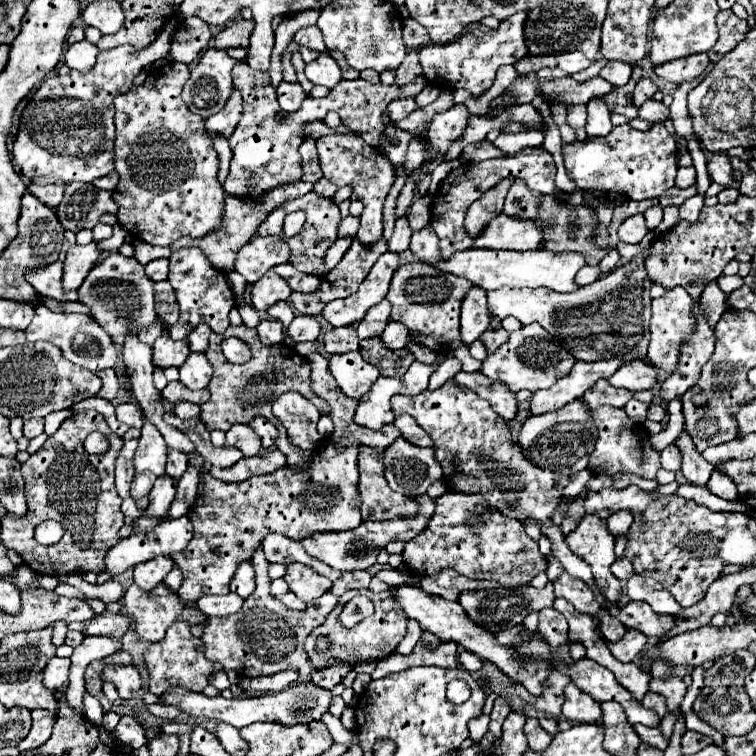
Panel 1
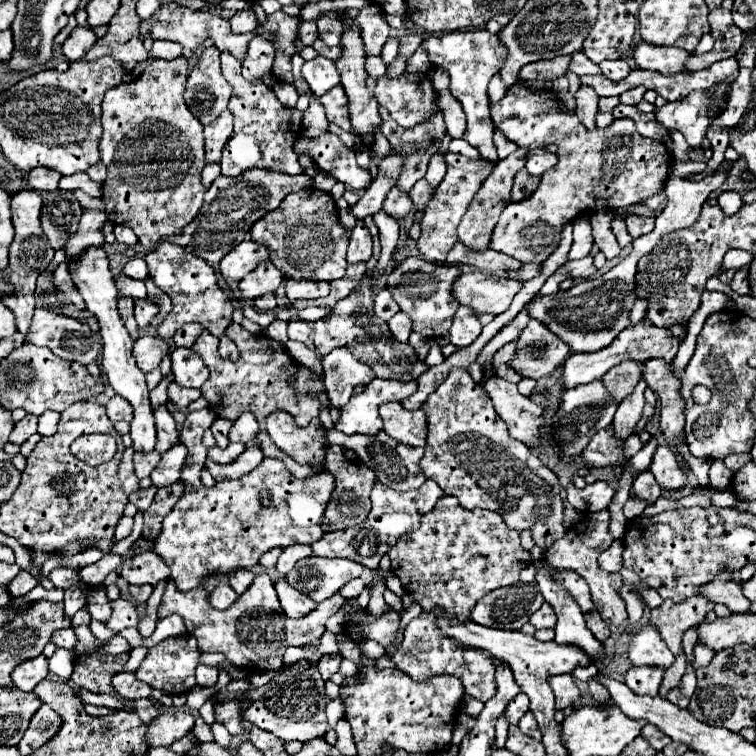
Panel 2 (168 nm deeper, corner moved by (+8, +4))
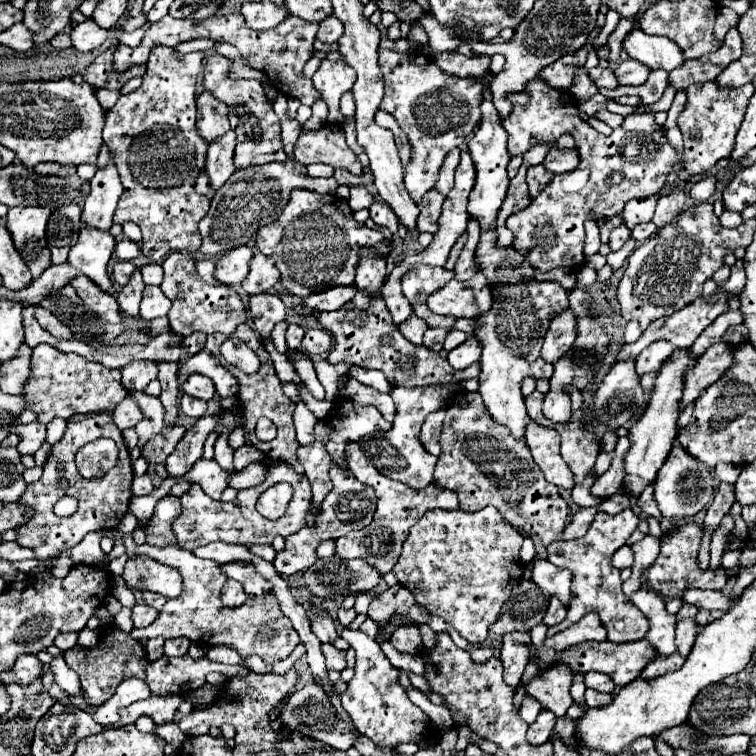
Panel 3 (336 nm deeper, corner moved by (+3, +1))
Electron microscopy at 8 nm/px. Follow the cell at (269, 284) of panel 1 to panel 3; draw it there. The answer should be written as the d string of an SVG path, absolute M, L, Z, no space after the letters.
M254 248L254 262L250 264L250 272L242 282L242 288L252 296L252 294L268 292L278 280L280 280L280 272L274 266L274 260L268 256L262 256Z

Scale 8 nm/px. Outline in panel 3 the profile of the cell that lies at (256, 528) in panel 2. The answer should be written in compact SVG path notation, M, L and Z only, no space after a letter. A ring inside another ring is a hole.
M274 462L274 464L268 464L266 480L262 484L238 490L238 496L230 502L212 500L198 484L190 484L188 492L182 494L182 514L172 524L172 530L176 534L178 548L190 550L190 552L194 552L198 546L204 546L204 544L210 544L210 542L226 542L226 544L242 544L242 546L272 544L276 536L288 538L288 536L296 534L304 526L304 516L308 514L310 506L312 506L312 491L307 476L296 474L293 467L286 462ZM276 482L288 482L292 486L294 494L292 494L292 500L288 504L286 514L280 520L270 522L270 520L264 520L264 516L258 514L254 504L256 504L258 496Z

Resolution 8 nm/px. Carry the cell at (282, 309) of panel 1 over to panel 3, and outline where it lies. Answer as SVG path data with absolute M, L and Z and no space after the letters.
M254 294L250 296L250 312L252 312L252 320L254 320L254 330L262 336L262 338L270 338L272 330L280 320L284 320L286 308L284 302L280 300L280 296L274 294Z

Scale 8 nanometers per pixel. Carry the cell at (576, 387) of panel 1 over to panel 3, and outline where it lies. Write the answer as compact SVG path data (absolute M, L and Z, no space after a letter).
M738 260L736 266L732 266L732 276L730 276L730 280L728 280L722 288L718 288L718 294L716 294L716 296L712 296L712 298L698 298L696 302L692 302L690 306L684 306L682 310L674 312L672 316L654 320L654 322L642 332L642 336L640 336L636 342L632 342L632 344L622 344L622 348L620 348L618 356L616 356L616 362L636 358L646 346L650 346L650 344L654 344L654 342L658 342L658 340L666 340L666 342L674 344L676 348L688 348L688 346L692 346L694 340L700 336L700 332L702 332L708 324L712 324L716 316L720 316L720 314L726 312L726 298L728 298L728 294L740 294L742 286L744 286L744 280L746 280L746 276L744 276L744 268L742 268L742 260Z

